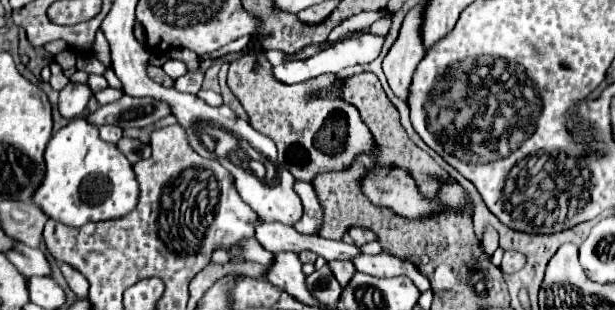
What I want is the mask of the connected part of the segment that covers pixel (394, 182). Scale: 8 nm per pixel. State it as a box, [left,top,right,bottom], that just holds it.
[363,168,439,218]

